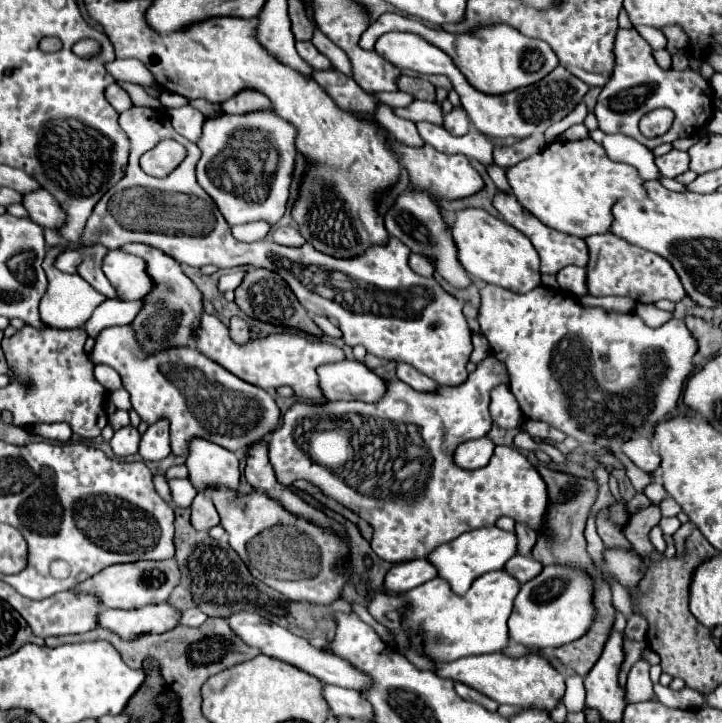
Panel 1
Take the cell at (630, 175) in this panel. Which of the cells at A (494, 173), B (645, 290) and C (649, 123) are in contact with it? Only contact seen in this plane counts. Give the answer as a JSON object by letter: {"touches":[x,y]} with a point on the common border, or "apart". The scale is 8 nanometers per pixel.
{"A":{"touches":[507,181]},"B":{"touches":[597,233]},"C":"apart"}

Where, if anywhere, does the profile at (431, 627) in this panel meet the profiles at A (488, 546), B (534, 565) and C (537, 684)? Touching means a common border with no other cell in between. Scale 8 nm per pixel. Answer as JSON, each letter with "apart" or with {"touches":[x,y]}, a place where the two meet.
{"A":{"touches":[472,582]},"B":{"touches":[513,576]},"C":{"touches":[468,656]}}

